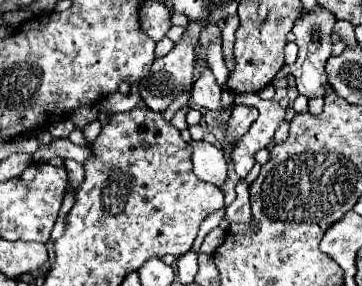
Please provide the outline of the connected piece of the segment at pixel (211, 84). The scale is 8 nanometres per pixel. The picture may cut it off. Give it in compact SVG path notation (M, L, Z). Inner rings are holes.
M203 64L201 74L199 74L199 78L193 84L189 104L197 104L197 106L213 110L213 112L223 112L219 100L221 100L221 88L217 86L209 64Z

